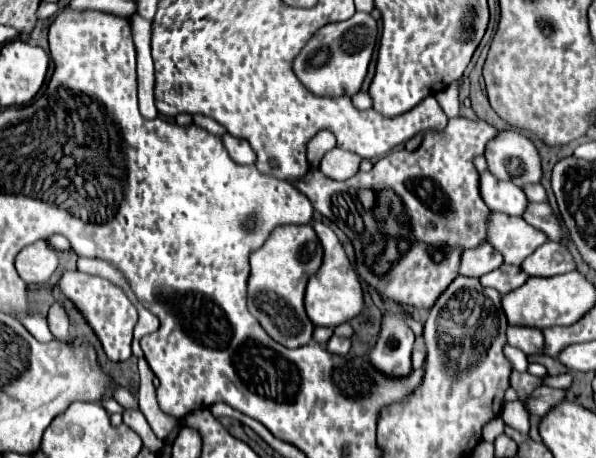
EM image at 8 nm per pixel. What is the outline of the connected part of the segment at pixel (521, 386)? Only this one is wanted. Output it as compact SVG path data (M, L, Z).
M513 371L511 375L511 387L517 391L521 403L525 403L531 397L531 393L543 385L545 385L543 377L535 377L529 373L519 373L519 371Z

